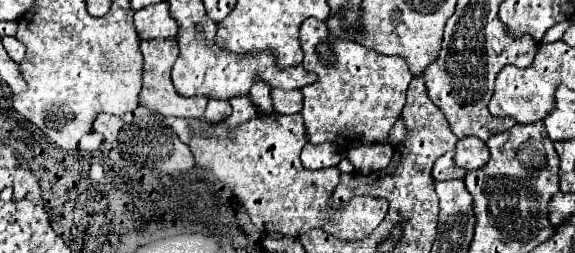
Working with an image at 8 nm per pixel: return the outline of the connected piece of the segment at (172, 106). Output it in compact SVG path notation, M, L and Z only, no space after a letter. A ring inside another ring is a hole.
M168 39L140 40L140 49L144 55L144 87L140 93L140 105L164 115L164 117L204 117L204 107L208 99L204 97L184 97L176 93L172 83L172 65L178 57L178 43Z

